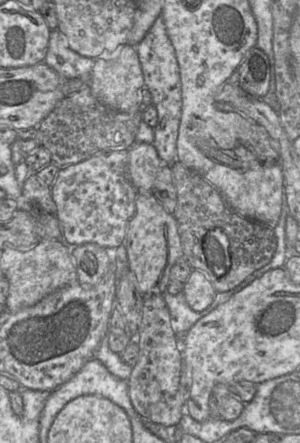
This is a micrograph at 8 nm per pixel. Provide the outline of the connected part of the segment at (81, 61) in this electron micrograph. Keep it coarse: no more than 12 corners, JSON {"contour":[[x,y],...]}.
{"contour":[[51,30],[44,62],[62,80],[89,81],[95,59],[73,51]]}

